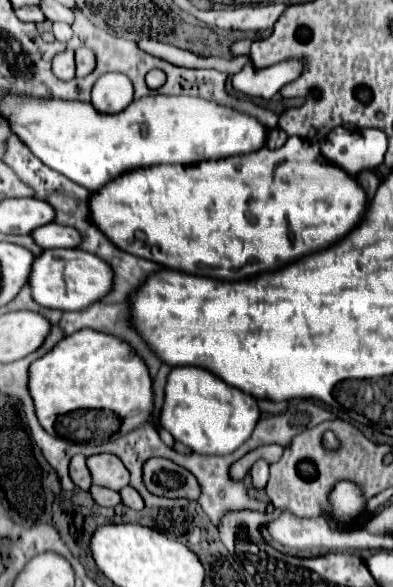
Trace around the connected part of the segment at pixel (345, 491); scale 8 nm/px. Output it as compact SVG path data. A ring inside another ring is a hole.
M339 480L333 486L333 490L329 492L329 504L331 518L337 524L345 526L357 522L367 510L367 498L363 496L363 490L351 480Z

